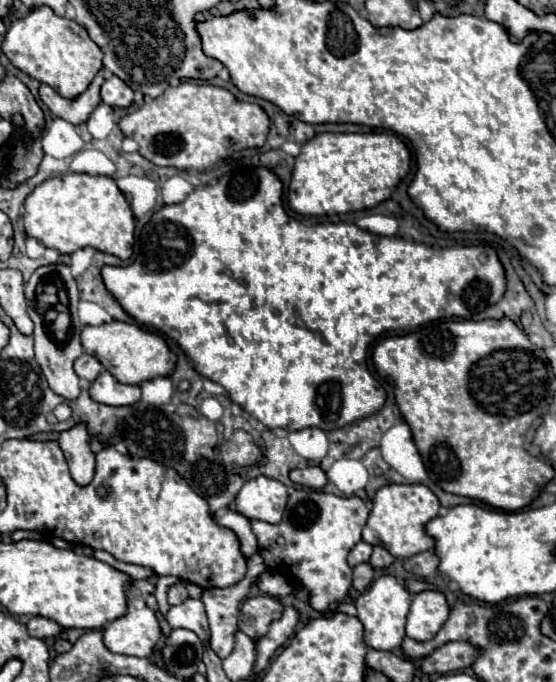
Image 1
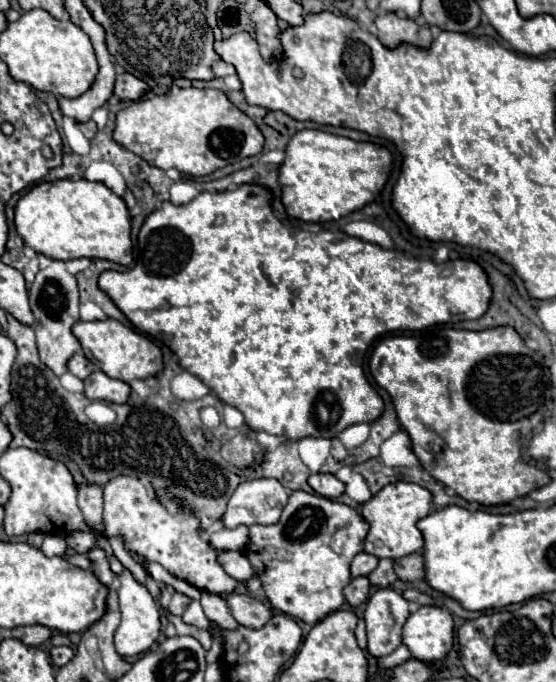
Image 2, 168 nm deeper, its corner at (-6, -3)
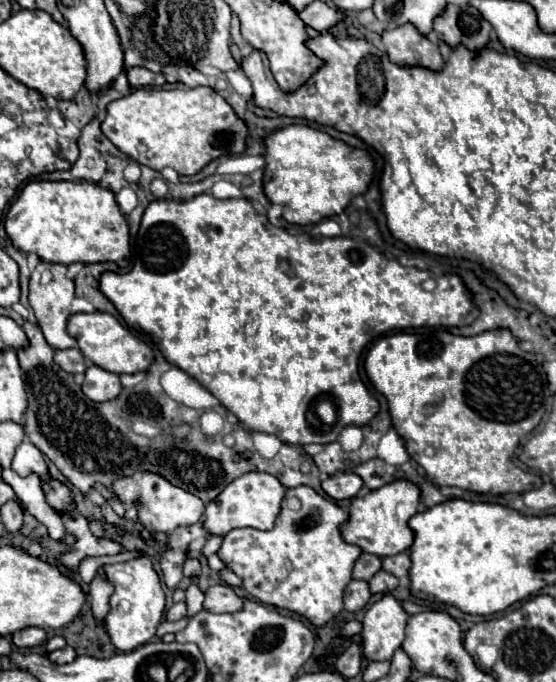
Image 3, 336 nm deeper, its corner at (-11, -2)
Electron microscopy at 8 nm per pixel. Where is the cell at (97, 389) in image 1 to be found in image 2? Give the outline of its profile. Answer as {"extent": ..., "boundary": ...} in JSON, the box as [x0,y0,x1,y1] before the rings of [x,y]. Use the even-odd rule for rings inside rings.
{"extent":[85,370,131,404],"boundary":[[[97,370],[85,380],[85,396],[91,400],[103,400],[111,404],[125,404],[131,396],[131,386],[127,382],[109,378]]]}

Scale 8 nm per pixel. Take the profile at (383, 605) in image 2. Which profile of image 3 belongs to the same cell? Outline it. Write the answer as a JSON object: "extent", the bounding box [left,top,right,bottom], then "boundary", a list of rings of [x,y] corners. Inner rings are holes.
{"extent":[362,593,406,661],"boundary":[[[390,593],[372,603],[362,621],[362,655],[368,661],[390,661],[404,641],[406,621],[406,611]]]}

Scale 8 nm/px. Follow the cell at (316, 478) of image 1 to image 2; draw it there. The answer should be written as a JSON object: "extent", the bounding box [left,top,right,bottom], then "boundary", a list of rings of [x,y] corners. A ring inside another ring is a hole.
{"extent":[309,472,345,498],"boundary":[[[321,472],[309,476],[309,486],[311,486],[317,494],[321,494],[321,496],[325,496],[325,498],[337,498],[337,496],[341,496],[343,490],[345,490],[343,482],[339,482],[333,474],[321,474]]]}

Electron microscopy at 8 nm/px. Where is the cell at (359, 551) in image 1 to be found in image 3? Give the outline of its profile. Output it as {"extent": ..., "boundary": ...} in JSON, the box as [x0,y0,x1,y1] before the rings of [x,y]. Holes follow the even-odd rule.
{"extent":[354,553,380,581],"boundary":[[[362,553],[354,565],[354,579],[362,579],[362,581],[370,581],[374,573],[380,571],[380,557],[370,555],[370,553]]]}

